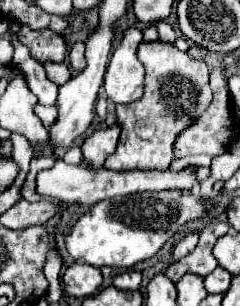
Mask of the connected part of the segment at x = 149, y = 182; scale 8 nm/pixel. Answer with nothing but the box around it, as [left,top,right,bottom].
[37,161,197,205]

